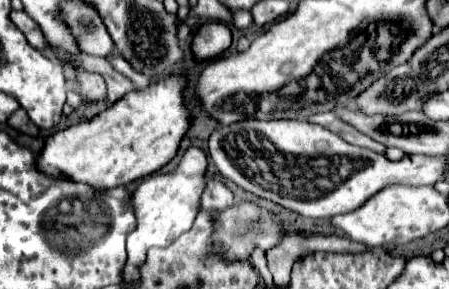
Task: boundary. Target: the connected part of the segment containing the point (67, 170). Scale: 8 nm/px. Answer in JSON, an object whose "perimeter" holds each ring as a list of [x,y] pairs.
{"perimeter":[[[180,76],[164,78],[150,84],[146,90],[130,92],[90,122],[50,134],[38,154],[36,168],[52,178],[82,182],[100,190],[128,186],[134,180],[156,172],[174,158],[178,144],[188,130],[190,114],[184,108],[184,98],[180,94],[182,86],[184,78]]]}

